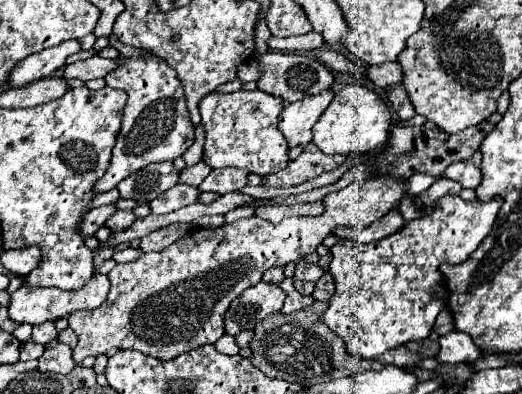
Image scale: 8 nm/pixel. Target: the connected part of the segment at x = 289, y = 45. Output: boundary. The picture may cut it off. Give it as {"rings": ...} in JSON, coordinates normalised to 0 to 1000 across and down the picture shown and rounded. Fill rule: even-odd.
{"rings":[[[596,79],[588,89],[554,94],[554,99],[519,94],[511,104],[511,114],[515,114],[515,124],[531,124],[531,129],[600,129],[600,104],[607,104],[607,99],[619,119],[619,94],[615,94],[615,84],[603,84],[603,79]]]}

